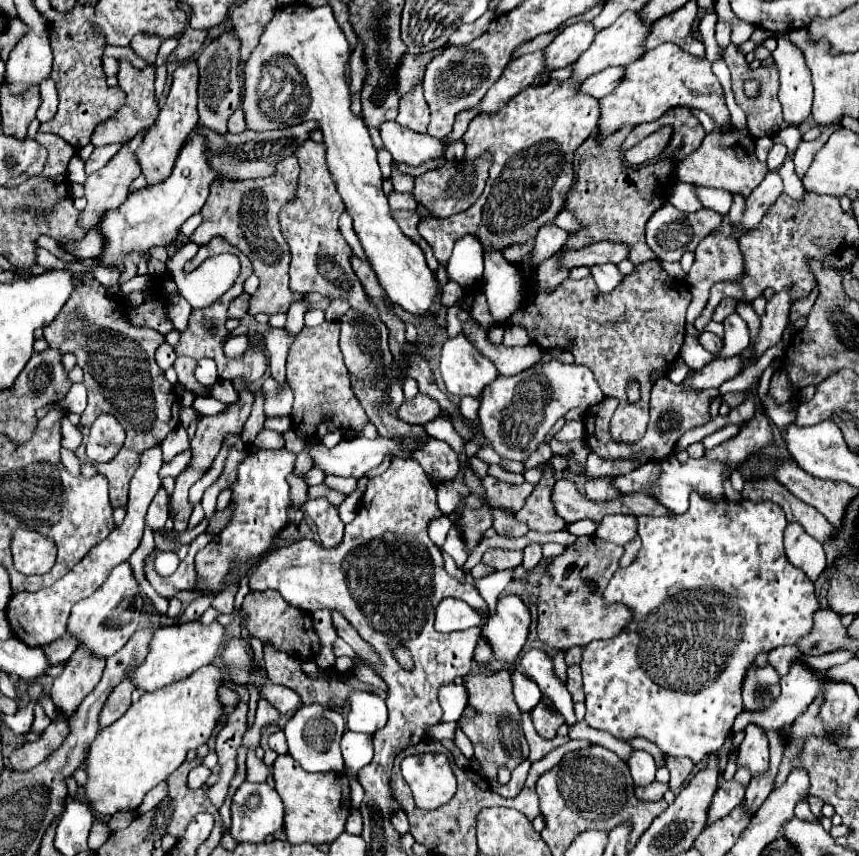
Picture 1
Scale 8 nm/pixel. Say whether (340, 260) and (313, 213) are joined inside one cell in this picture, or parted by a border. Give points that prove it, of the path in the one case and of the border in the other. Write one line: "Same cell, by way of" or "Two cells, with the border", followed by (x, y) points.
Same cell, by way of (340, 258), (330, 235)

